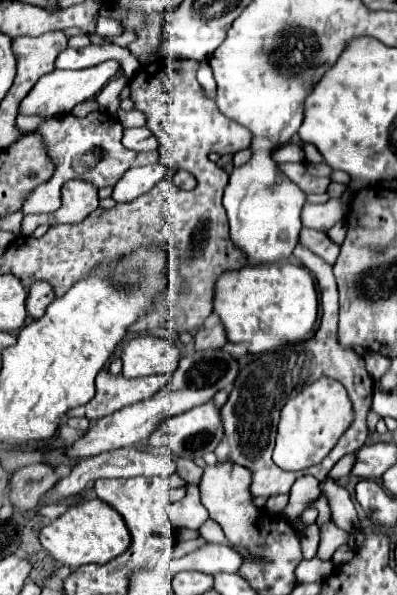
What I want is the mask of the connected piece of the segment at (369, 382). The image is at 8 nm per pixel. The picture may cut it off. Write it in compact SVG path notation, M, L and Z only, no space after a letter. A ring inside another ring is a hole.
M297 245L295 255L301 259L301 263L317 279L317 285L319 285L319 291L321 291L321 311L323 311L321 325L309 341L303 341L301 345L289 345L289 349L265 353L265 355L257 357L255 361L251 361L247 367L243 367L243 371L237 375L237 381L233 385L233 391L231 391L227 403L221 409L223 417L229 411L229 421L221 421L223 423L223 437L221 437L221 441L215 449L215 455L217 455L219 461L233 461L233 463L247 467L251 471L251 477L253 477L251 487L249 487L251 495L253 497L265 497L265 499L269 499L271 495L289 493L295 479L299 479L301 475L307 475L307 473L315 475L319 481L323 481L327 477L329 469L343 455L357 453L357 449L361 449L367 441L365 409L371 405L371 397L373 397L373 379L365 371L365 363L355 355L353 349L341 349L341 345L337 345L339 303L337 303L337 285L335 285L333 269L329 267L329 263L321 261L321 257L313 257L313 253L309 253L309 249L303 247L303 245ZM323 375L337 379L347 389L347 395L353 401L357 419L341 435L337 445L331 449L329 457L325 457L325 461L321 461L319 465L313 465L305 471L283 471L271 461L271 453L273 453L273 437L275 437L275 431L277 431L279 411L287 401L285 395L297 393L303 385L307 385L307 383L311 383L311 381L315 381L317 377L323 377Z

